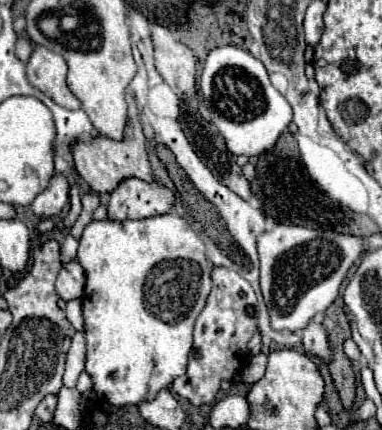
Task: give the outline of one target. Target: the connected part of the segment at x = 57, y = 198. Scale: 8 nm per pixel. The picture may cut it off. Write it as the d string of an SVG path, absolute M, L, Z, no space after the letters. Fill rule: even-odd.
M54 174L50 178L48 188L34 198L30 208L40 218L52 218L62 212L62 208L68 204L68 180L62 174Z

